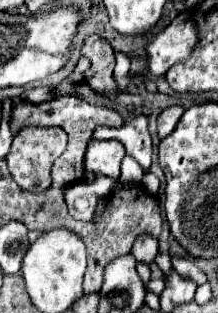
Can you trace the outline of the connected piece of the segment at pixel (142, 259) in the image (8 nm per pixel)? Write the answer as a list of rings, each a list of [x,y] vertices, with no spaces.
[[[141,235],[141,237],[137,237],[137,241],[133,243],[131,255],[133,255],[139,263],[153,263],[158,248],[157,239],[149,237],[149,235]]]

